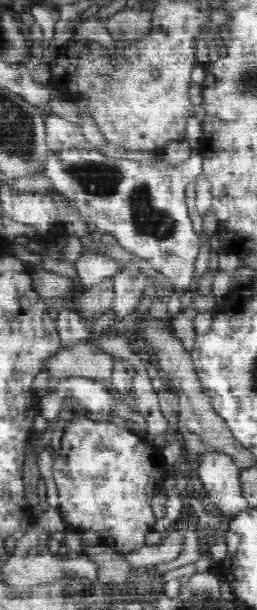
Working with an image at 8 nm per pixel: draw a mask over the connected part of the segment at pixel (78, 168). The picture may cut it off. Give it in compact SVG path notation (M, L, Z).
M61 149L48 152L40 175L52 180L55 189L73 203L87 222L92 233L103 235L111 233L119 245L132 254L152 261L154 269L170 277L170 283L176 289L184 289L188 293L193 289L194 261L202 243L194 233L194 225L190 223L186 209L186 187L196 182L201 173L203 157L193 149L190 157L182 163L170 164L166 160L152 163L140 163L135 160L114 159L96 149Z

